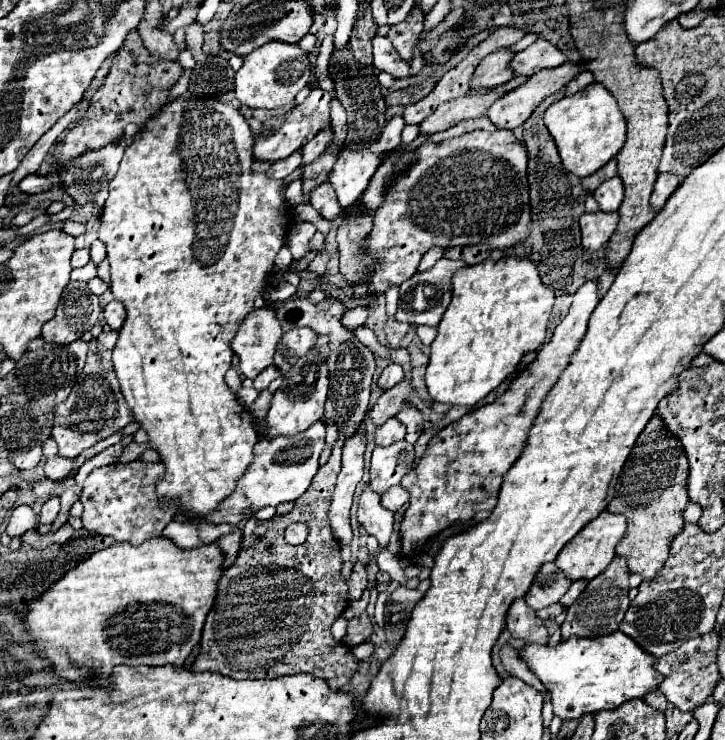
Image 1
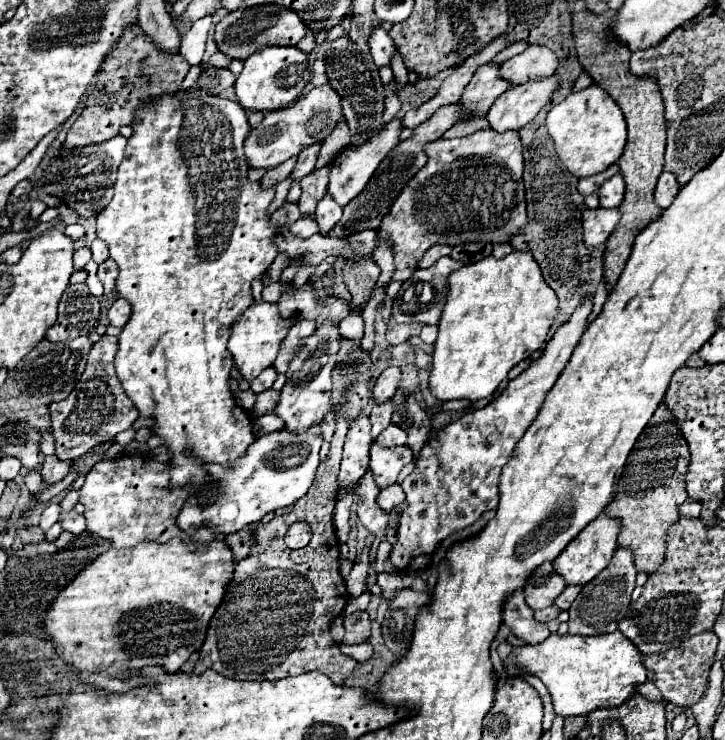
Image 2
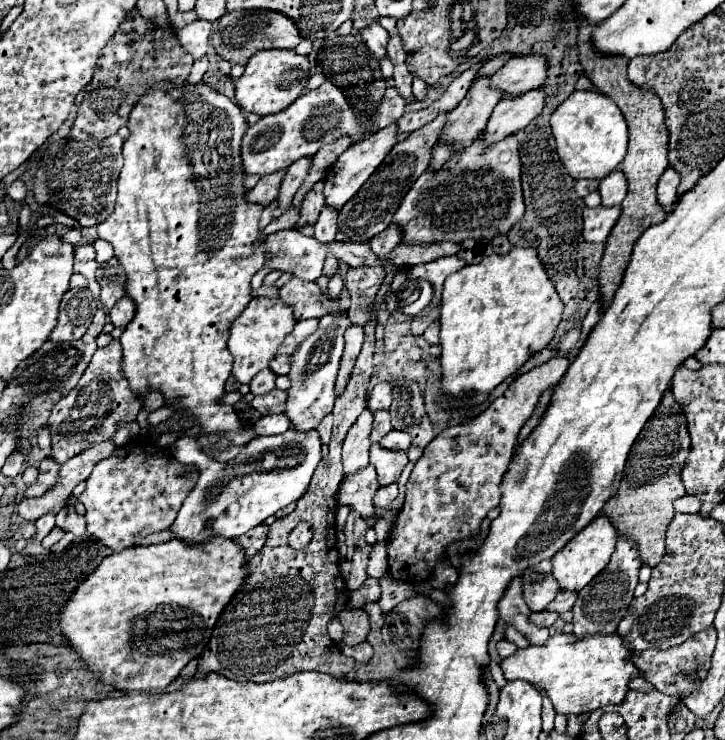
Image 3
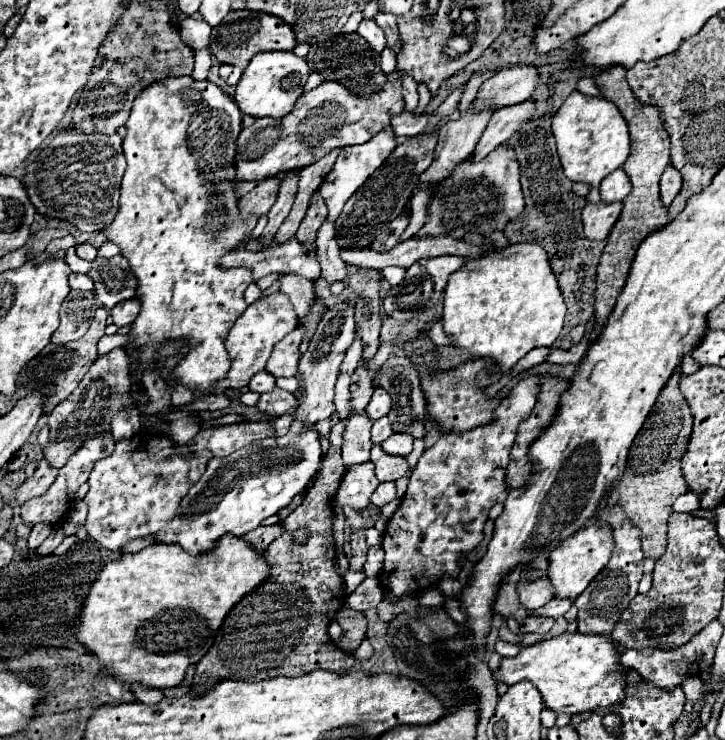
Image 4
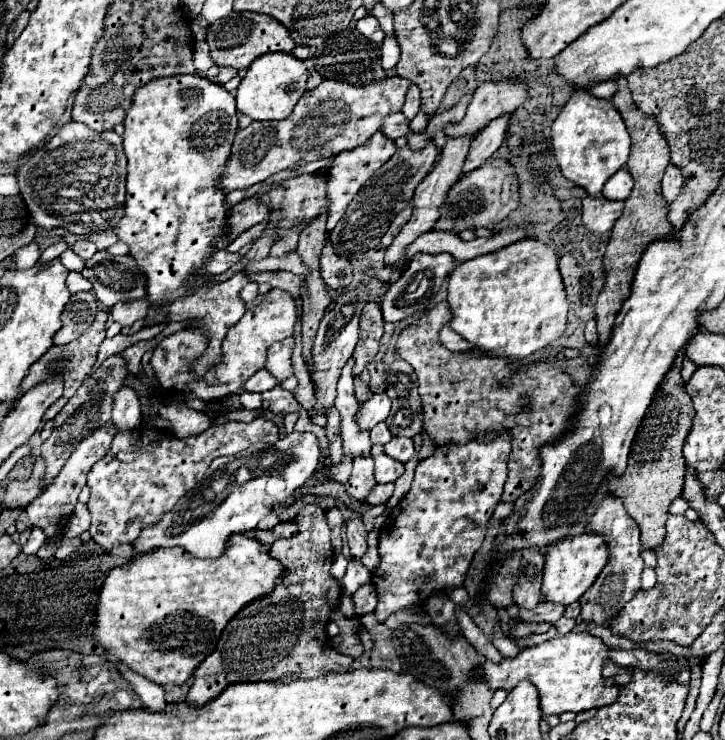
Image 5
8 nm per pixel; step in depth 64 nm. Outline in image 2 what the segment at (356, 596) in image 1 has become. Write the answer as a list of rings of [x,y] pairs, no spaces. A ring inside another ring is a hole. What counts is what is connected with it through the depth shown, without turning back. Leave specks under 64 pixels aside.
[[[364,548],[358,558],[354,560],[354,568],[346,578],[346,586],[350,596],[360,596],[366,588],[366,576],[368,576],[368,548]]]

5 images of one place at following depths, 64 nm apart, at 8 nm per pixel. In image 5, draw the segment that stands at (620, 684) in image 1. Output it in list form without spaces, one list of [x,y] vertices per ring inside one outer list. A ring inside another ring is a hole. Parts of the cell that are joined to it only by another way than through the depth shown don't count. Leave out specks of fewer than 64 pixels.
[[[568,632],[538,646],[522,648],[516,658],[502,658],[500,664],[488,660],[480,672],[484,672],[492,690],[512,690],[518,680],[530,680],[540,692],[540,708],[544,714],[562,714],[568,710],[582,712],[612,704],[620,694],[620,688],[616,684],[606,686],[606,678],[602,676],[604,664],[610,662],[608,650],[610,648],[600,638],[588,632]]]

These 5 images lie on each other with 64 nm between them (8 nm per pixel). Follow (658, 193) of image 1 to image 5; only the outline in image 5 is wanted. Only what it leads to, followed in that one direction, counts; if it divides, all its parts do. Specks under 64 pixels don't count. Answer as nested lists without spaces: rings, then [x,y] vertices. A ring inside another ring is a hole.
[[[670,164],[664,172],[664,178],[662,178],[662,196],[666,198],[668,204],[672,204],[676,200],[676,196],[680,194],[682,184],[684,184],[684,178],[682,178],[680,168]]]

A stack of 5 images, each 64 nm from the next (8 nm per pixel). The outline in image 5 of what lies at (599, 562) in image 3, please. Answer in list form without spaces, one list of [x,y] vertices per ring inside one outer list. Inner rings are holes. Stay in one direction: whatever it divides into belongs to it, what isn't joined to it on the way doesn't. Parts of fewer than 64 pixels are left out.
[[[584,532],[556,542],[546,552],[546,568],[544,568],[544,582],[542,582],[542,592],[546,600],[564,606],[576,602],[592,586],[596,576],[606,566],[606,562],[608,562],[608,546],[602,534]]]

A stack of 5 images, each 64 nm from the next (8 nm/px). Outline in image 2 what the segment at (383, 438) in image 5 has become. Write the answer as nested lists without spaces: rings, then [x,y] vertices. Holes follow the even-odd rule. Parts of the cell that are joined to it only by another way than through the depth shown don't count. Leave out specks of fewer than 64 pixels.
[[[386,400],[384,404],[374,404],[370,410],[370,422],[372,422],[372,436],[376,440],[376,436],[390,424],[394,412],[394,400]]]

